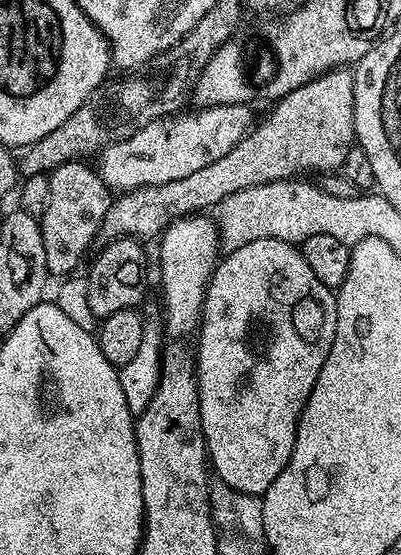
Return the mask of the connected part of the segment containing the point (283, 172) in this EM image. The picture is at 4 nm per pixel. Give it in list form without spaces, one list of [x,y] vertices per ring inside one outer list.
[[[350,67],[322,72],[317,78],[305,82],[305,86],[297,86],[297,90],[274,101],[270,105],[271,113],[264,120],[262,117],[251,133],[241,138],[229,154],[217,158],[217,162],[209,162],[209,166],[186,178],[177,178],[177,182],[135,188],[116,195],[103,219],[102,239],[134,238],[147,242],[150,236],[158,237],[174,220],[206,213],[229,198],[229,194],[237,194],[237,190],[249,190],[249,186],[278,180],[303,178],[306,172],[330,174],[342,169],[345,154],[349,154],[356,143],[354,81],[355,74]]]

